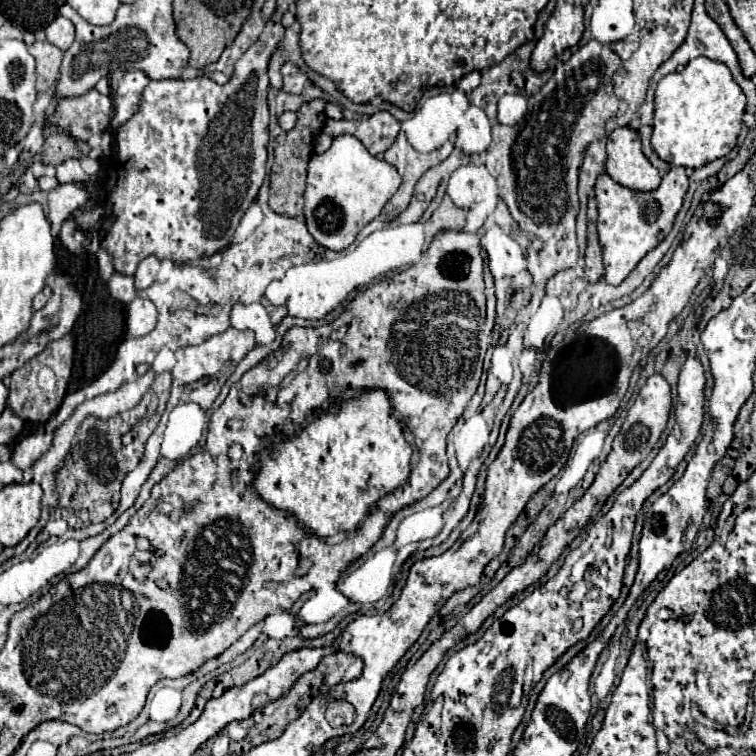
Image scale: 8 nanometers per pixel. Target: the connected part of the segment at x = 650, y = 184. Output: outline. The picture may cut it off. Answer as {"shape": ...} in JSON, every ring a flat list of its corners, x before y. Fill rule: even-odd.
{"shape":[[630,127,612,131,606,143,606,173,620,185,634,191,654,191,660,185,658,169,642,153,640,137]]}

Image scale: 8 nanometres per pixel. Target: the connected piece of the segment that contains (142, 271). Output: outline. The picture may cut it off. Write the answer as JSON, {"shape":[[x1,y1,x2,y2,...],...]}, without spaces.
{"shape":[[146,257,146,259,138,265,138,269,136,269,136,273,134,273,134,287,136,287,136,291,148,289,148,287,154,283,156,273,158,273,158,267,160,267,160,261,158,261,156,257]]}

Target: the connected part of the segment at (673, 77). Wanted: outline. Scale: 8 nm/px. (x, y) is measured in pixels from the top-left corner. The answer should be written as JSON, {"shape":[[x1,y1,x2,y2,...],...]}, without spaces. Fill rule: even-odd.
{"shape":[[708,57,692,59,682,71,662,77,654,99,652,147,658,157,672,167,704,167,714,159,726,157,738,143,746,95,734,83,724,63]]}

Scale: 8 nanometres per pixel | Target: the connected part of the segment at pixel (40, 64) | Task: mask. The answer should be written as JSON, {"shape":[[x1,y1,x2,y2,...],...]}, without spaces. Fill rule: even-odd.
{"shape":[[36,41,34,45,30,45,30,55,36,59,36,89,40,93,48,91,56,79,58,79,58,69,60,69,60,61,62,61,62,51,58,47,54,47,52,43,46,41]]}

